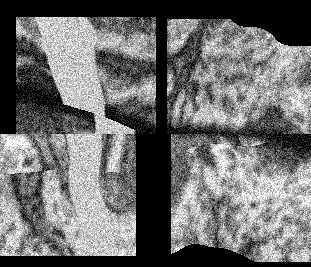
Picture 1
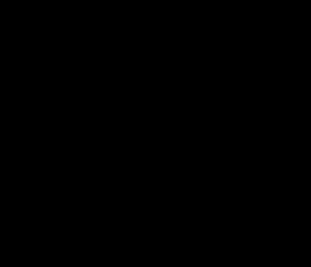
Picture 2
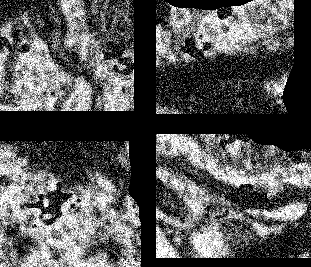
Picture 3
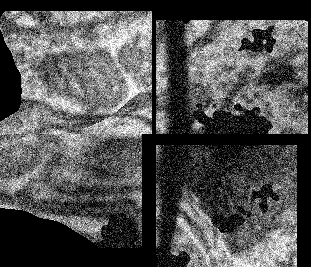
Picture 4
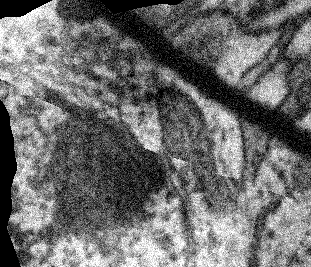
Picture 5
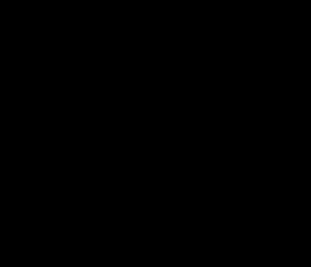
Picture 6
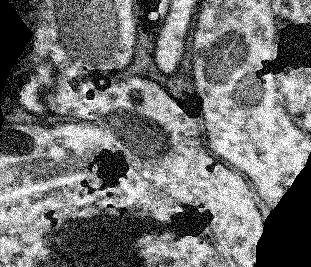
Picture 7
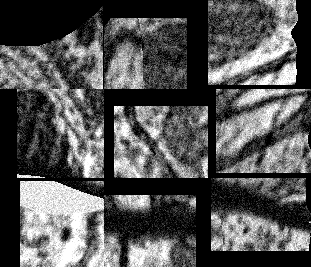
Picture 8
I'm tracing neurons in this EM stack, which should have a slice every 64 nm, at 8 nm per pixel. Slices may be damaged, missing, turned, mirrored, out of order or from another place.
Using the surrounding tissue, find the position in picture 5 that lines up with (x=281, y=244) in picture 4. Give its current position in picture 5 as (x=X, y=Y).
(x=28, y=164)

